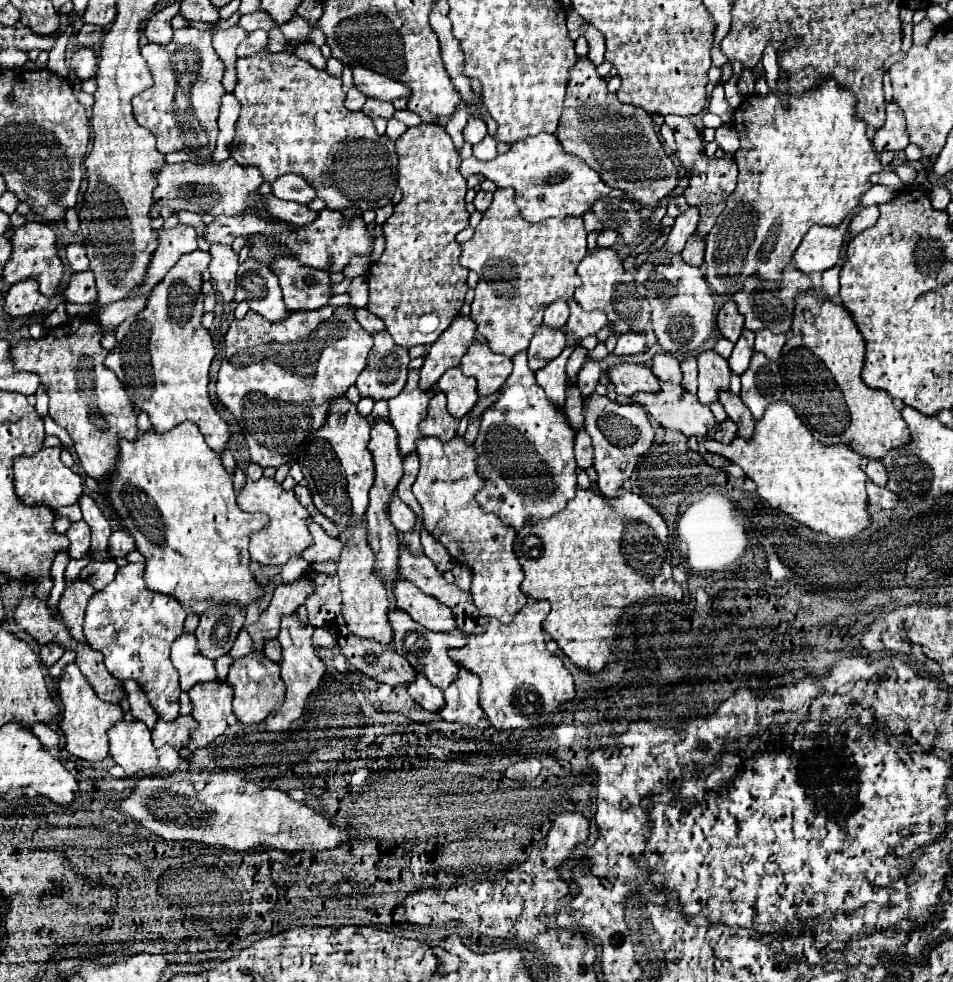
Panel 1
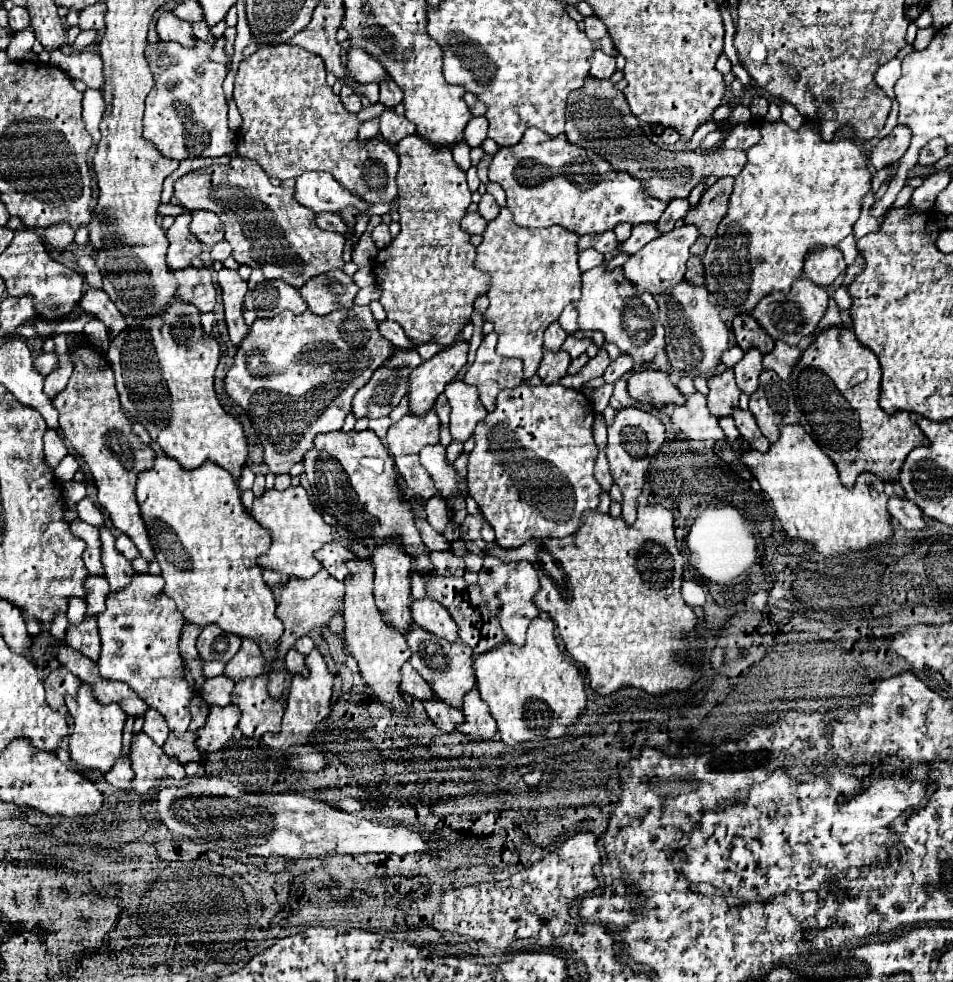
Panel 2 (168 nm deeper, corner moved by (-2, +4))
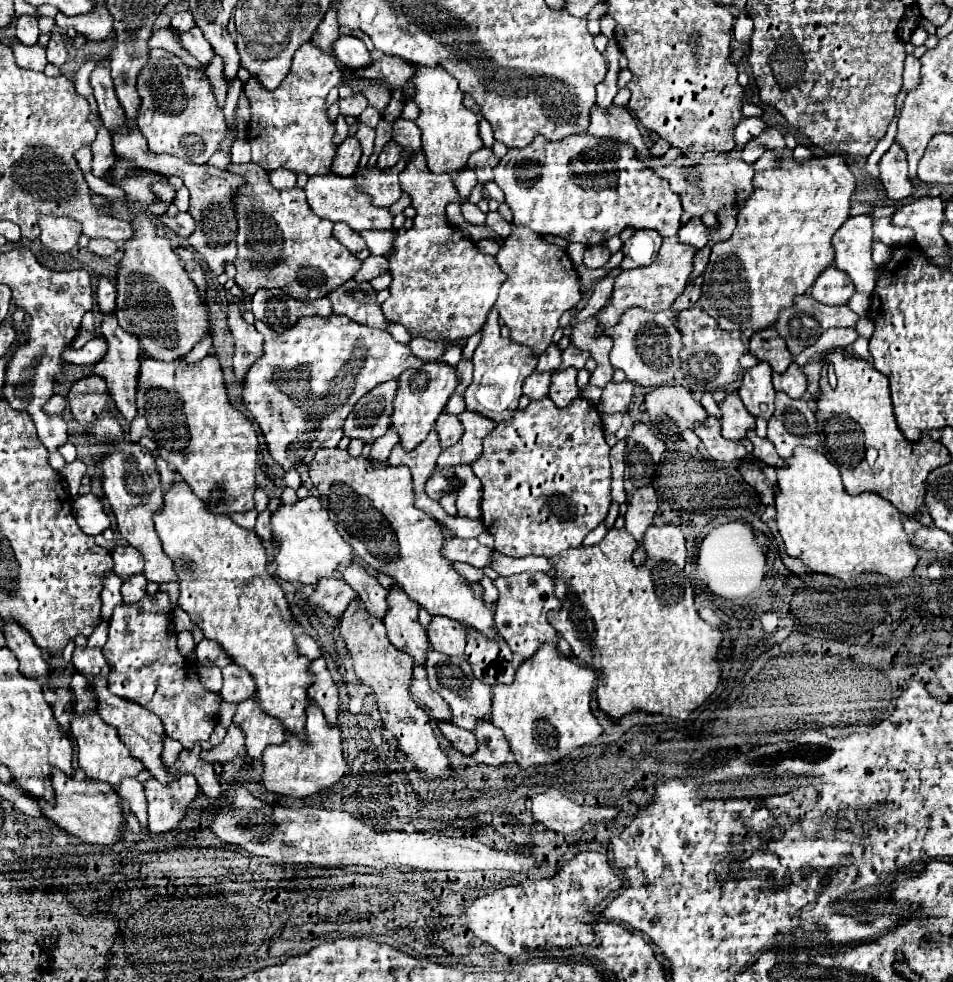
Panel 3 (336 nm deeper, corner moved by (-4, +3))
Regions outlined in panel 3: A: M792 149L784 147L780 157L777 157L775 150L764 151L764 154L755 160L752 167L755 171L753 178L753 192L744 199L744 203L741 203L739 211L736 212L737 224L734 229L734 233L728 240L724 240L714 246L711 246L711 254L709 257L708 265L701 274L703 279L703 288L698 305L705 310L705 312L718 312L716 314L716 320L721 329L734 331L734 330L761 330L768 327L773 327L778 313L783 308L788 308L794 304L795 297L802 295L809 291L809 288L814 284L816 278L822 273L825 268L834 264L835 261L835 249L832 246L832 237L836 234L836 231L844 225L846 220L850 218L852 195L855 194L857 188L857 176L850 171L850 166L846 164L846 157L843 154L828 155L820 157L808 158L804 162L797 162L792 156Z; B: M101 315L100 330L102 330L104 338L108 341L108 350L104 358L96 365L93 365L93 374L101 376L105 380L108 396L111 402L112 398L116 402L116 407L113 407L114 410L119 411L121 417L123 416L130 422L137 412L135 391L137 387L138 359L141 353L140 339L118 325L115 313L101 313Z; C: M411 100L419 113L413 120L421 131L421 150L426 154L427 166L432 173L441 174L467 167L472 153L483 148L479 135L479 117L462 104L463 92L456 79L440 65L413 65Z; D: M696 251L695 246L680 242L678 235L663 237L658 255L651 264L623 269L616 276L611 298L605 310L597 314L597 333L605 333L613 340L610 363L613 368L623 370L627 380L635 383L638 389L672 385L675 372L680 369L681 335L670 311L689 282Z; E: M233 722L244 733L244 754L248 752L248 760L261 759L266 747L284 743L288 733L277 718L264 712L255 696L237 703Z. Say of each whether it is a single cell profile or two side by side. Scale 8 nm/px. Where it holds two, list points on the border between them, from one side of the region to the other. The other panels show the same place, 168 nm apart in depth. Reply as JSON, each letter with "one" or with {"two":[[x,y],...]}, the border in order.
{"A":"one","B":"one","C":"one","D":{"two":[[669,312],[655,312],[638,305],[629,306],[617,322],[603,332]]},"E":"one"}

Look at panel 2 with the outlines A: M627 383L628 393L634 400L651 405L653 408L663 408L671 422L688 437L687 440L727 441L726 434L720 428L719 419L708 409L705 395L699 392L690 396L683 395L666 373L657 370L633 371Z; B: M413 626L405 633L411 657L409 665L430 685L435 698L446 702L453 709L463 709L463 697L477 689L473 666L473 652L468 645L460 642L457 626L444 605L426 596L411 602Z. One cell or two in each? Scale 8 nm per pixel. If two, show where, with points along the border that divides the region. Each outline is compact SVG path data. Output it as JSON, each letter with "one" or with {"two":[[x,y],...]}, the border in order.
{"A":{"two":[[686,396],[683,404],[670,403],[663,408]]},"B":{"two":[[413,624],[415,623],[425,628],[442,639],[448,641],[457,640]]}}

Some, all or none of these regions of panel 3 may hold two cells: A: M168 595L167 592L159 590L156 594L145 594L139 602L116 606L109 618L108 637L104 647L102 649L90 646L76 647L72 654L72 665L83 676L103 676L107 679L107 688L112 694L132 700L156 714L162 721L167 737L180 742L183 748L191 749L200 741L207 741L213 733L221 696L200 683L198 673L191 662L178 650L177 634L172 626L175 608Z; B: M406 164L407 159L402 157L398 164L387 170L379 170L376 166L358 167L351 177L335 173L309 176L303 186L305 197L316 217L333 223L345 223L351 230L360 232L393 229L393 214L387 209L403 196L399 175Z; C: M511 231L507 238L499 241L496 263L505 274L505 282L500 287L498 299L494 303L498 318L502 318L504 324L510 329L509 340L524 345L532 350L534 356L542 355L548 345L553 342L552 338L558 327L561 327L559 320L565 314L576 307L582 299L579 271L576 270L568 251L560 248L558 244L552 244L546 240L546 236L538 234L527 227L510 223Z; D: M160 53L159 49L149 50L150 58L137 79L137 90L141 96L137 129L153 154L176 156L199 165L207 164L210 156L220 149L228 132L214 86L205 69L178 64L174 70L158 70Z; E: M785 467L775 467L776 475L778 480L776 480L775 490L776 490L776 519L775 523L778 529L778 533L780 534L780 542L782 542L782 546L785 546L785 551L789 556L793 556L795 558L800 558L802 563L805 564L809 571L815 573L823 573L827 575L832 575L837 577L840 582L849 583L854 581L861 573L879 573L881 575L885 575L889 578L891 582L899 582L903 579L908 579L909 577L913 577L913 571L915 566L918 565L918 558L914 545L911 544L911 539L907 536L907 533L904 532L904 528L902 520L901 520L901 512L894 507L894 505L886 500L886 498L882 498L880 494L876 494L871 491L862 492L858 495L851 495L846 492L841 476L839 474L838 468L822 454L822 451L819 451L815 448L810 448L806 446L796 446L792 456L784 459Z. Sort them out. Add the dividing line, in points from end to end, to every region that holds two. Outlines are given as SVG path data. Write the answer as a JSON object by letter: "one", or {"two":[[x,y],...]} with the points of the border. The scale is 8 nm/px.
{"A":{"two":[[101,649],[103,658],[109,667],[106,674],[107,678]]},"B":{"two":[[351,176],[352,182],[358,190],[365,193],[374,205],[382,206],[386,209]]},"C":"one","D":"one","E":"one"}

